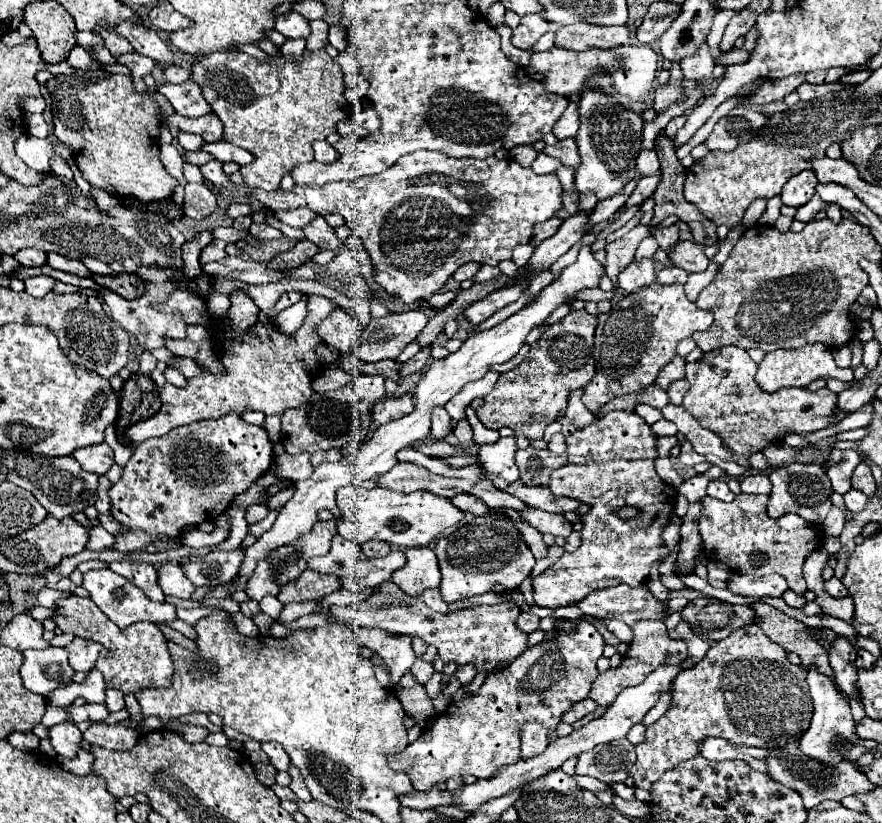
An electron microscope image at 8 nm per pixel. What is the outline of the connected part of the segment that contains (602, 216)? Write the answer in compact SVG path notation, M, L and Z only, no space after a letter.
M643 175L631 179L631 183L627 183L615 197L607 197L607 201L599 201L599 203L597 203L597 209L595 209L593 217L591 217L591 221L593 221L593 223L601 223L601 221L609 219L621 205L625 205L625 201L627 201L629 195L633 193L633 189L637 187L637 183L639 183L641 177L643 177Z

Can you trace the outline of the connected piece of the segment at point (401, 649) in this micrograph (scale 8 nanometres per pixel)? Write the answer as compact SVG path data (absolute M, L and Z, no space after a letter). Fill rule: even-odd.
M359 629L357 637L363 647L369 647L385 661L391 671L391 685L397 685L417 659L409 635L395 635L383 629Z

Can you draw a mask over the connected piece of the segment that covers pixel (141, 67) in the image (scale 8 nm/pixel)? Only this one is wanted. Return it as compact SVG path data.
M123 53L123 57L119 57L117 63L125 65L131 71L135 87L139 91L143 91L143 77L152 73L155 61L149 59L149 57L143 57L141 53Z

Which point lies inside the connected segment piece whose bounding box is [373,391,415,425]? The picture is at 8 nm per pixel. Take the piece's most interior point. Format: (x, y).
(394, 409)

